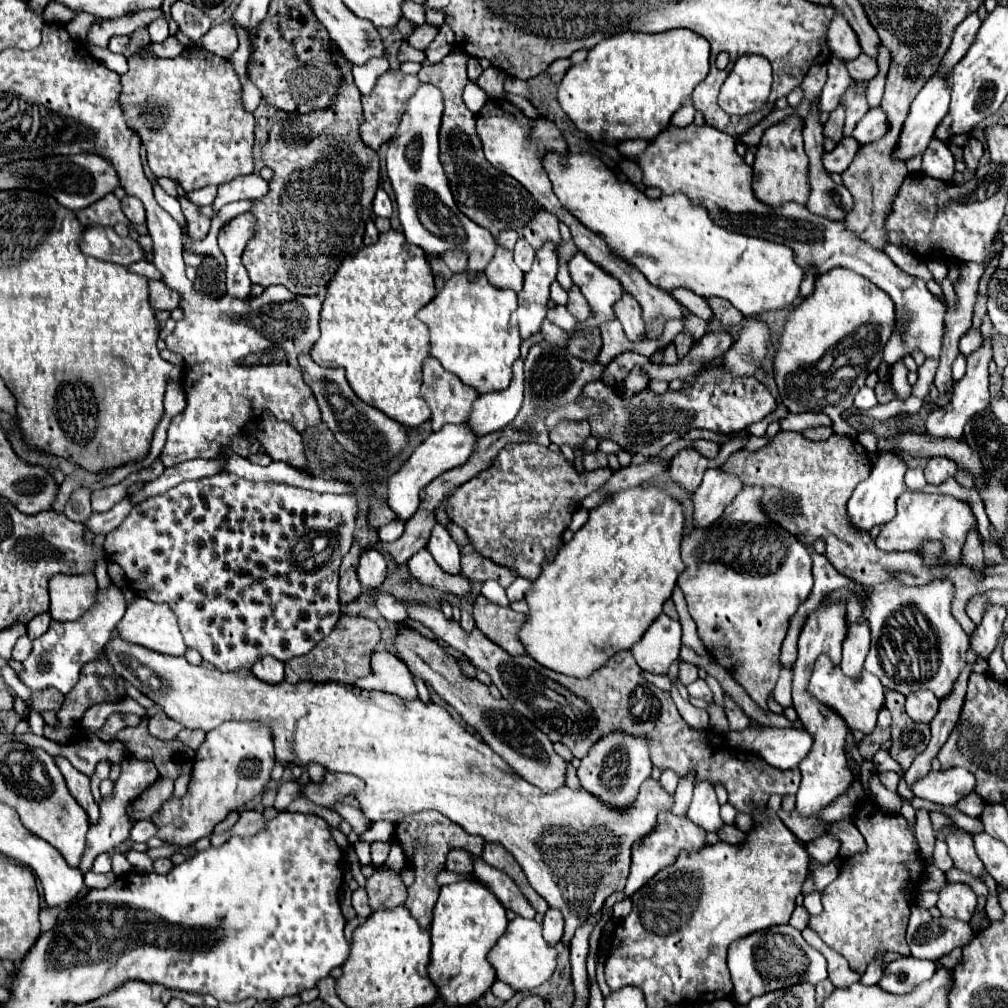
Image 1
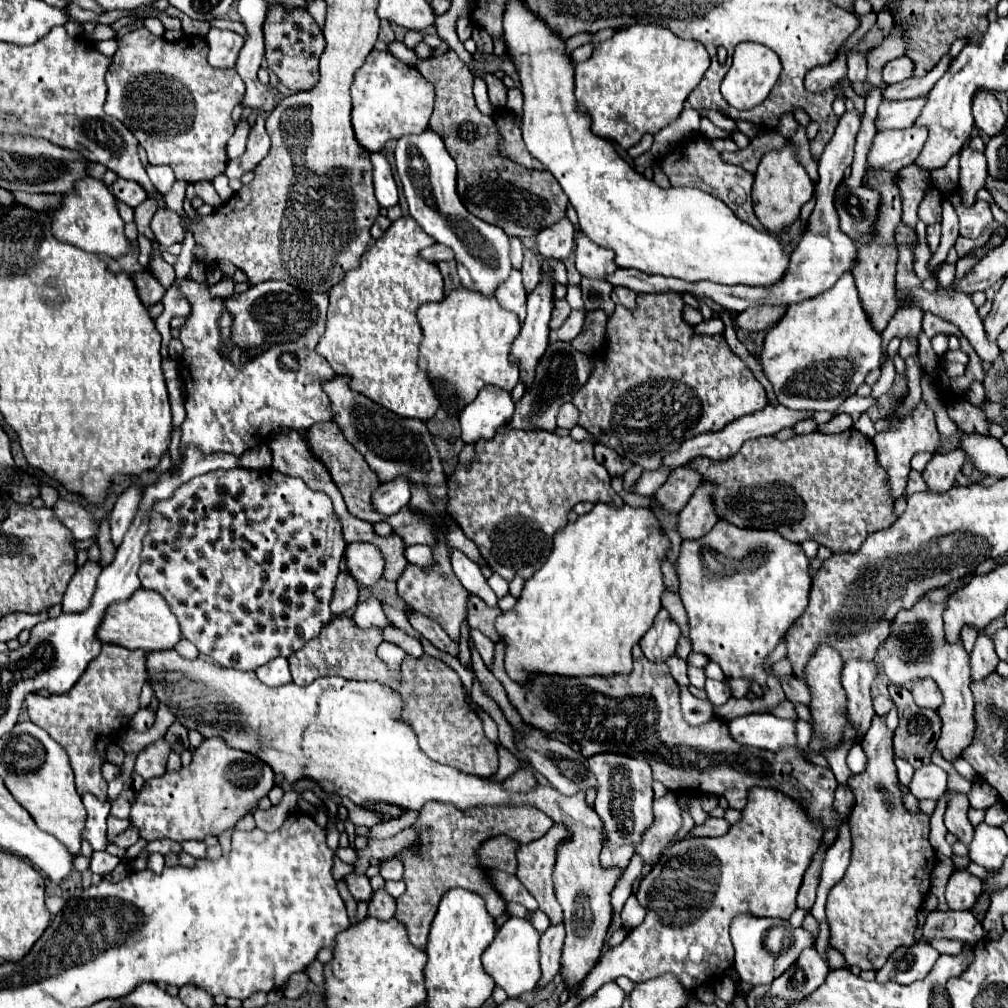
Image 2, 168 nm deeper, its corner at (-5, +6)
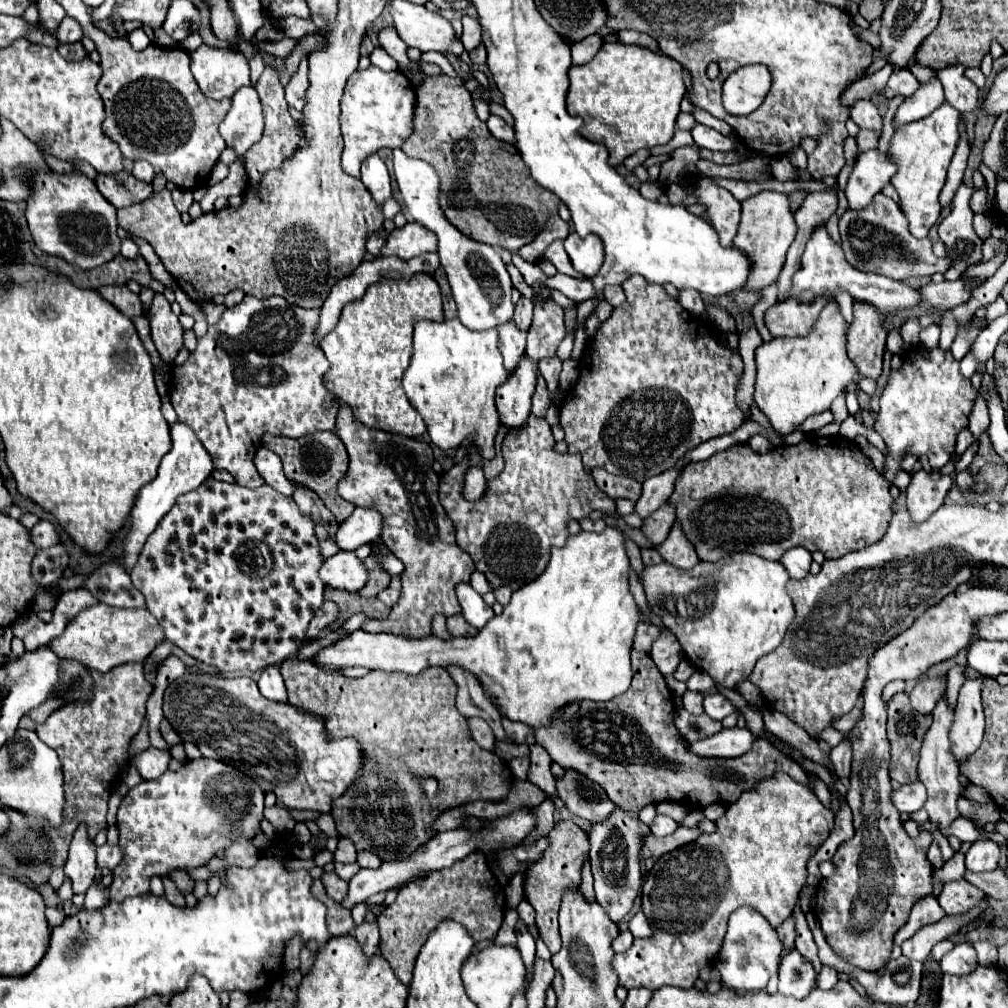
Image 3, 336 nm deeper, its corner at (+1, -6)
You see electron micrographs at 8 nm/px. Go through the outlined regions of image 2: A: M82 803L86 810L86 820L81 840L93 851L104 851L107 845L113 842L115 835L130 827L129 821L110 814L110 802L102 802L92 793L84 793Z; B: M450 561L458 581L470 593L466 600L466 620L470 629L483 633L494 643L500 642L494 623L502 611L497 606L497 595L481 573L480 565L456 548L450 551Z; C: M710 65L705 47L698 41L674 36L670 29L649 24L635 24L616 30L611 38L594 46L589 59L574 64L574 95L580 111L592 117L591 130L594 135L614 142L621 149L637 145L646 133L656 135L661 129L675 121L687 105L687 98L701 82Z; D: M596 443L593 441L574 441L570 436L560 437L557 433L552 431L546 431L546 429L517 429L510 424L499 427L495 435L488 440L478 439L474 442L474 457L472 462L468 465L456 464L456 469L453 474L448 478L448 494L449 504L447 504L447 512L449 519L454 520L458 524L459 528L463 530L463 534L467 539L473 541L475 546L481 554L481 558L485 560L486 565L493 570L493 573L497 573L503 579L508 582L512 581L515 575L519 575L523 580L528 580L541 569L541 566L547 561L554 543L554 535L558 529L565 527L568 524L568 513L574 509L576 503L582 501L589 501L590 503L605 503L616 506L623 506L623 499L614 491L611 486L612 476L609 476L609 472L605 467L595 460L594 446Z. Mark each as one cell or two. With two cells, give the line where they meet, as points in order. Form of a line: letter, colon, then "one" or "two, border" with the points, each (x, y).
A: two, border (110, 814), (106, 818), (107, 840), (109, 842)
B: two, border (470, 594), (478, 596), (488, 606), (496, 606)
C: one
D: one

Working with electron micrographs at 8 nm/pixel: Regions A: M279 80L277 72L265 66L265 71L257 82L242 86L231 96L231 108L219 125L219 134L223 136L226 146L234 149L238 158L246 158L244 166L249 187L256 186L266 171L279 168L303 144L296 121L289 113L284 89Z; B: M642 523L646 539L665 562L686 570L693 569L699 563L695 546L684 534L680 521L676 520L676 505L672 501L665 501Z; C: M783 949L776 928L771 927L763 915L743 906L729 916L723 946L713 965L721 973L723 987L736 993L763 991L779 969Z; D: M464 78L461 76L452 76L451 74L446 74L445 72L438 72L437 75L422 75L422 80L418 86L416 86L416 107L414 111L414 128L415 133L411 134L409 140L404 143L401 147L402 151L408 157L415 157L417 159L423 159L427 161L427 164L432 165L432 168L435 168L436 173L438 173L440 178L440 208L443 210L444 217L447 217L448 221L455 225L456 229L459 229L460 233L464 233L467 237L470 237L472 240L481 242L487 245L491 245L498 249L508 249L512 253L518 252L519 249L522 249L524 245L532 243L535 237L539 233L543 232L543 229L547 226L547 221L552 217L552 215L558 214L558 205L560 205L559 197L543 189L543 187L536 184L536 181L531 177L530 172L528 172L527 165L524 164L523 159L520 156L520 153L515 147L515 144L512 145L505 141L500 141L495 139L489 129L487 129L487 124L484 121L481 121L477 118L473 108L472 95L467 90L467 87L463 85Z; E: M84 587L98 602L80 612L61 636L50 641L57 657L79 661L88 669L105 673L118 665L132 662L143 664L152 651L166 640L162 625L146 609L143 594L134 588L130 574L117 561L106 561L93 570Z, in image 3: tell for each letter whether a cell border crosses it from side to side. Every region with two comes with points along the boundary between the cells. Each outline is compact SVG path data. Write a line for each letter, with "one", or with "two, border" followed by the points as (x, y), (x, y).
A: two, border (253, 84), (262, 105), (264, 125), (261, 137), (244, 155)
B: two, border (676, 520), (670, 527), (667, 536), (655, 547)
C: one
D: one
E: two, border (98, 602), (115, 607), (145, 608)

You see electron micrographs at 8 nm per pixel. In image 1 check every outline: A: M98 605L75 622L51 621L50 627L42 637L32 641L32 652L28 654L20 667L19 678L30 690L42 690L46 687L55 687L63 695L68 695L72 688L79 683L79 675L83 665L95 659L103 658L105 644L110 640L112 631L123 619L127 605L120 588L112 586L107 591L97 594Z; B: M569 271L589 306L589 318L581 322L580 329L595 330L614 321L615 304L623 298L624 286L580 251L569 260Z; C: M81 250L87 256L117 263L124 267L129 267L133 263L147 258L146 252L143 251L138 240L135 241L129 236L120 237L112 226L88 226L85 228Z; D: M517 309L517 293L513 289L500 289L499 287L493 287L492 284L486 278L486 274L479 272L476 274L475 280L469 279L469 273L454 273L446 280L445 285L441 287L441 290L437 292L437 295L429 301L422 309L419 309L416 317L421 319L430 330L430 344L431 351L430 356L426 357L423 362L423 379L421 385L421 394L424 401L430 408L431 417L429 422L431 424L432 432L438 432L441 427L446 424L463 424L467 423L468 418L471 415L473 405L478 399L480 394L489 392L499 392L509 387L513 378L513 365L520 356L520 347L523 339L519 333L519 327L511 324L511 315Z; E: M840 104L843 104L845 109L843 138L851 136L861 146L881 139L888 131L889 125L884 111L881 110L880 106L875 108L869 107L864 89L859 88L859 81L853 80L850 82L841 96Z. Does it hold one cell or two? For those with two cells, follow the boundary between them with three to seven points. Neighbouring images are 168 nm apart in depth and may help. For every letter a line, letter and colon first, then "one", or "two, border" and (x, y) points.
A: one
B: one
C: one
D: two, border (430, 356), (433, 356), (447, 370), (455, 374), (463, 382), (475, 387), (481, 393)
E: two, border (871, 108), (851, 128), (850, 135)

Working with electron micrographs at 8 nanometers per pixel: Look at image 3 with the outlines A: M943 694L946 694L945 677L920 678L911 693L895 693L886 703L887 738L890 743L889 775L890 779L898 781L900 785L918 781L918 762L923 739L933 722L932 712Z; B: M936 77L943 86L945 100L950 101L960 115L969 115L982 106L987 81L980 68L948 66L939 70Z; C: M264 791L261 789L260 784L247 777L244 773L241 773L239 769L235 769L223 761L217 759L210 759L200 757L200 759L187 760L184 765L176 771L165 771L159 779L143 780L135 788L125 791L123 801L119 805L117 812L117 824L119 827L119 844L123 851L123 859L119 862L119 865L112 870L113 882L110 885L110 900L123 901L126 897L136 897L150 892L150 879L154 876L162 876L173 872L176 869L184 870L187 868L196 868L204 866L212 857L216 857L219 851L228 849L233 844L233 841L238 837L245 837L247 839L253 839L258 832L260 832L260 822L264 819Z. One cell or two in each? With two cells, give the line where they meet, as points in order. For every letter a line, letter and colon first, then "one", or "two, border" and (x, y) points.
A: two, border (908, 695), (910, 704), (916, 712), (931, 714)
B: two, border (966, 68), (963, 73), (982, 91)
C: one

